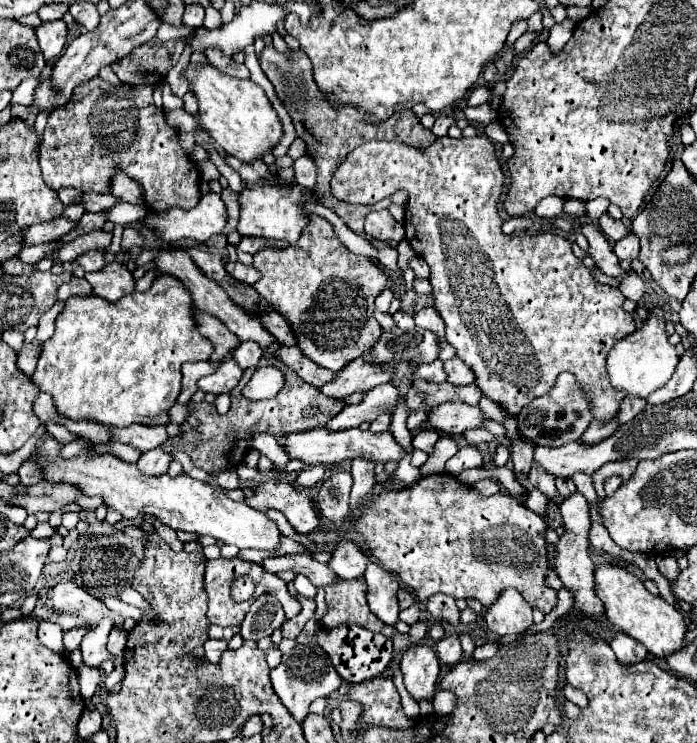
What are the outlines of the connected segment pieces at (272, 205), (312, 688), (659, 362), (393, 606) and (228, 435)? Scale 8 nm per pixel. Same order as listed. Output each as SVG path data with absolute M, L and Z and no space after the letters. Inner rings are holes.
M295 185L289 189L279 187L251 187L241 191L239 195L239 207L241 207L241 219L237 225L239 235L243 237L263 237L263 239L285 239L289 243L295 243L307 223L307 213L297 205L297 201L311 201L311 197L303 195L301 185Z
M297 645L293 653L283 655L277 669L271 671L273 689L279 695L281 703L291 711L291 715L301 723L307 717L309 705L319 697L329 697L333 691L339 689L341 677L335 671L331 659L325 655L325 651L317 645Z
M653 307L649 309L649 317L645 325L637 329L633 335L621 339L621 343L613 347L607 359L607 371L609 371L609 379L613 381L613 387L625 391L627 395L647 397L655 389L663 387L667 379L671 379L677 363L679 363L679 355L675 347L667 341L667 333L665 333L665 309Z
M369 561L367 573L367 603L369 609L387 625L395 625L399 619L399 603L397 603L397 591L399 591L399 579L397 575L389 573L387 569L375 565Z
M273 357L273 365L285 373L285 387L273 399L249 401L241 395L241 387L247 383L249 375L253 373L251 369L247 369L243 379L239 381L239 385L229 393L231 407L229 407L227 415L219 415L213 405L207 405L207 401L203 401L203 403L191 401L189 405L193 407L193 413L181 425L183 435L171 437L161 449L169 451L169 455L171 455L173 447L177 445L193 459L193 463L199 469L203 469L207 473L221 473L221 471L233 469L235 465L241 463L245 453L251 449L251 435L253 433L275 433L277 435L281 431L305 431L309 427L321 427L333 415L337 415L337 411L341 411L345 407L343 403L333 401L331 397L323 395L319 389L305 383L293 369L289 369L285 363L281 363L275 357ZM227 421L229 421L229 429L227 429Z

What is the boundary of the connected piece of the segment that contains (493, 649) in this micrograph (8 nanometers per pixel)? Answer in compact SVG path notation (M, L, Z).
M487 643L482 646L475 648L473 656L477 661L487 660L497 654L499 649L499 644L497 643Z

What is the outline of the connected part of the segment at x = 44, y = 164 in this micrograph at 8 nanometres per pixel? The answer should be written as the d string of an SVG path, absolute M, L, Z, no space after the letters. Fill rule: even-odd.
M101 77L77 85L69 103L51 111L49 115L43 141L39 145L39 163L43 169L43 181L53 191L59 191L61 187L73 187L83 193L107 193L111 175L125 173L143 187L145 203L157 213L165 213L169 207L195 207L201 197L199 171L181 149L177 131L167 125L163 111L155 107L153 85L109 85ZM113 159L121 159L121 165L115 167Z

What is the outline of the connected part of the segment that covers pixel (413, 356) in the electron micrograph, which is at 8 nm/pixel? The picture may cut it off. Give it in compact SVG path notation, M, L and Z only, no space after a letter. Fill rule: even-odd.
M401 329L383 331L379 343L373 347L375 363L431 363L439 357L439 339L433 331L415 329L413 333L403 333Z

